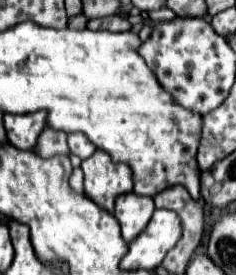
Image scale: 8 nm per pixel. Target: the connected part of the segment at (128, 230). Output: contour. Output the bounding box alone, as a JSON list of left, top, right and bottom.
[115,193,155,243]

